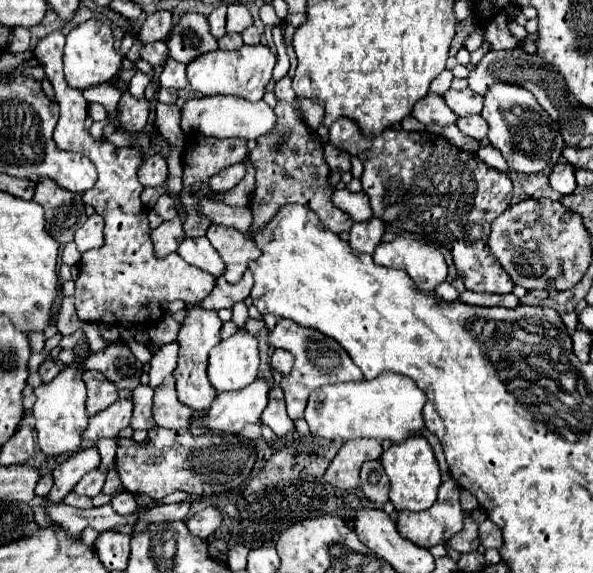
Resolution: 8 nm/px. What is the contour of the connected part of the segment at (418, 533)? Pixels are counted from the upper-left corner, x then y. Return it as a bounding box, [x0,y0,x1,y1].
[397,480,463,548]

